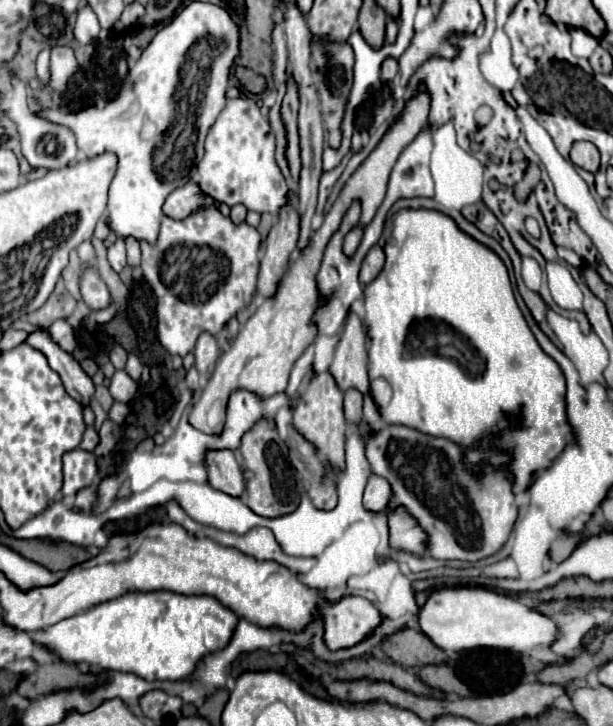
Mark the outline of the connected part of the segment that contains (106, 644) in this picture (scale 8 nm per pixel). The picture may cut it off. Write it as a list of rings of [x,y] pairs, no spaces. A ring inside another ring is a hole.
[[[168,590],[126,592],[82,614],[64,618],[48,630],[36,630],[34,644],[52,650],[64,662],[86,662],[110,672],[130,672],[146,680],[184,680],[202,658],[228,646],[238,616],[212,596],[184,596]]]

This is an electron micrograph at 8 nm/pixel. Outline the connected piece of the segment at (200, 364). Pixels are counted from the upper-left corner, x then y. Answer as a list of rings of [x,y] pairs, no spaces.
[[[204,332],[194,348],[194,356],[196,356],[196,368],[200,374],[206,374],[208,368],[218,360],[218,344],[216,338],[210,336],[208,332]]]

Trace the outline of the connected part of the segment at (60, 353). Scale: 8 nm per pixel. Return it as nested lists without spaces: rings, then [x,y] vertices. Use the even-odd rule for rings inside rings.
[[[42,330],[30,334],[26,342],[48,358],[50,368],[60,374],[60,380],[62,380],[66,392],[74,400],[78,400],[82,406],[88,406],[90,400],[94,398],[94,384],[92,384],[90,376],[80,368],[80,364],[72,358],[72,354],[68,354],[56,342],[52,342],[48,332],[42,332]]]

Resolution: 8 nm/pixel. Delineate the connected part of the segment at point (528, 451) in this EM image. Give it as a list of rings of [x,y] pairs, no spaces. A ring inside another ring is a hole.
[[[400,210],[398,216],[396,216],[392,234],[394,234],[394,242],[388,242],[384,246],[386,264],[384,264],[382,272],[378,274],[378,278],[374,282],[370,282],[364,288],[364,304],[366,304],[364,330],[368,334],[368,372],[370,372],[370,380],[384,378],[392,388],[392,400],[384,408],[380,408],[384,422],[386,424],[416,426],[416,430],[420,430],[424,434],[450,438],[458,446],[472,446],[474,442],[484,438],[482,434],[486,434],[486,436],[492,434],[492,444],[494,446],[498,446],[502,450],[512,450],[514,460],[510,464],[510,470],[514,472],[514,478],[516,478],[512,490],[514,490],[514,494],[524,492],[524,488],[530,484],[532,474],[544,470],[556,456],[560,456],[574,442],[572,426],[568,422],[568,416],[564,416],[566,414],[566,400],[564,400],[566,382],[564,382],[564,374],[562,374],[560,366],[548,354],[544,354],[544,350],[540,350],[534,334],[530,332],[530,328],[528,328],[528,324],[526,324],[526,320],[524,320],[524,316],[522,316],[522,312],[520,312],[520,308],[518,308],[518,304],[514,300],[514,292],[512,292],[512,286],[510,286],[508,270],[502,264],[502,260],[490,248],[486,248],[484,244],[480,244],[474,238],[470,238],[468,234],[464,234],[450,216],[446,216],[442,212],[436,212],[436,210]],[[498,368],[516,370],[516,378],[522,378],[522,382],[526,384],[526,390],[524,390],[526,402],[524,402],[524,410],[522,410],[522,422],[520,422],[518,428],[512,428],[510,420],[500,412],[500,406],[496,404],[496,400],[490,400],[488,378],[490,378],[490,374],[496,374]]]

